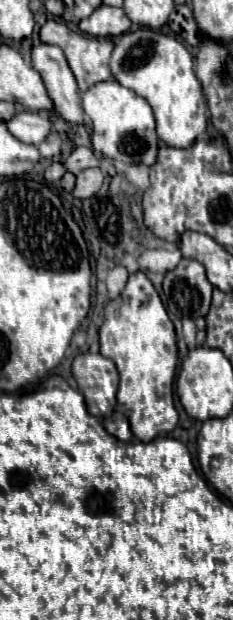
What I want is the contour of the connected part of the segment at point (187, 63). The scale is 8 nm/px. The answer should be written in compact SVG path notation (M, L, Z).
M142 27L124 33L110 57L114 79L148 101L156 119L156 135L172 147L188 147L206 129L206 101L188 49L170 35Z

